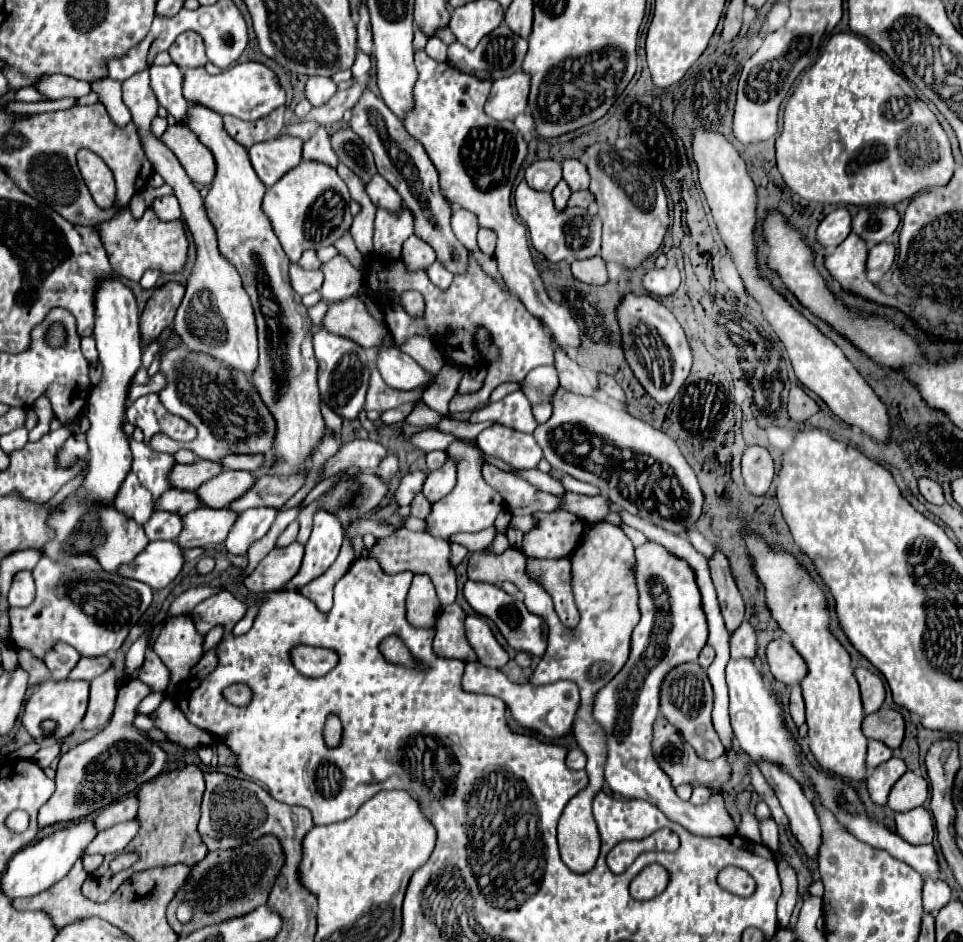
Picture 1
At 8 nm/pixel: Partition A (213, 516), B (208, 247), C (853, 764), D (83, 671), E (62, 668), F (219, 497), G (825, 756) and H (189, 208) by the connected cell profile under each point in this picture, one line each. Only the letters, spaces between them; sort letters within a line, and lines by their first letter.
A
B H
C G
D
E
F

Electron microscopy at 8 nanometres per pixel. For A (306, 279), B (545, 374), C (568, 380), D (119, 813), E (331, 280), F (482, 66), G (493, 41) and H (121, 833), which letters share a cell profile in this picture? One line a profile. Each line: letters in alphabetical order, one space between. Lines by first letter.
A
B
C
D
E
F G
H

